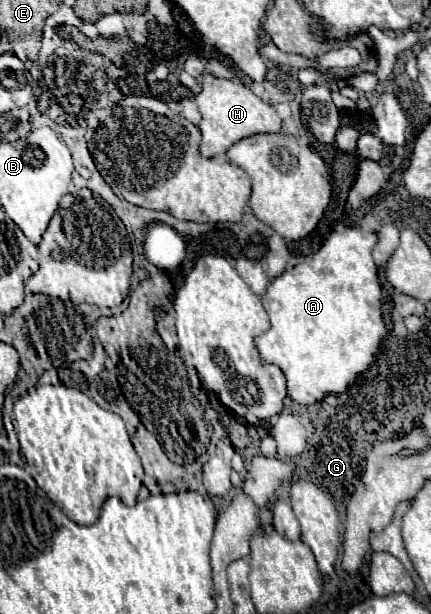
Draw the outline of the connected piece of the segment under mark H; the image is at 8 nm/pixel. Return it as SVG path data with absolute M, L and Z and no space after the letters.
M211 74L203 76L203 90L195 98L199 112L201 112L201 144L199 154L203 158L215 158L223 156L235 142L253 136L253 134L269 134L281 130L281 118L277 116L275 108L265 104L261 98L257 98L249 87L241 81L215 78Z

